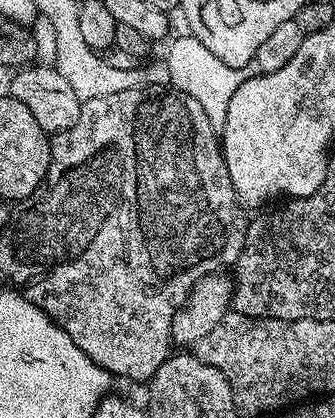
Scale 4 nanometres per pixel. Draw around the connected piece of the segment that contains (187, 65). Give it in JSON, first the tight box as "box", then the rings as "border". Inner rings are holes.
{"box":[168,33,255,129],"border":[[[192,33],[184,34],[169,47],[168,82],[176,90],[187,93],[187,97],[195,97],[195,101],[203,105],[203,113],[207,113],[214,129],[220,129],[227,121],[227,105],[231,97],[235,97],[235,89],[239,89],[243,81],[255,74],[254,64],[248,63],[242,67],[227,65],[219,61],[219,57],[215,57],[215,53],[211,53],[211,49],[207,49],[207,45],[203,45],[203,41],[199,41]]]}

